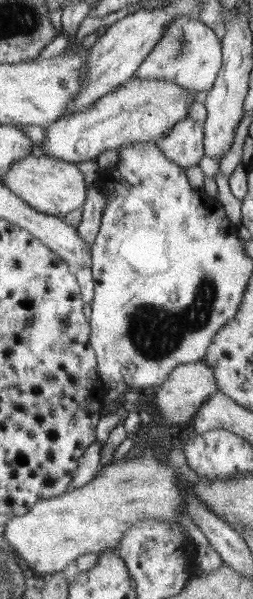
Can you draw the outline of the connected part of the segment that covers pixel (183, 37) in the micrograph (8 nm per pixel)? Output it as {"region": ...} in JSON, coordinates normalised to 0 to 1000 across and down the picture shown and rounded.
{"region":[[[704,27],[656,40],[656,50],[625,75],[593,83],[589,95],[545,112],[534,129],[545,132],[632,132],[632,135],[680,135],[743,152],[826,152],[858,132],[862,117],[877,112],[885,93],[877,92],[877,62],[814,43],[798,35]]]}

